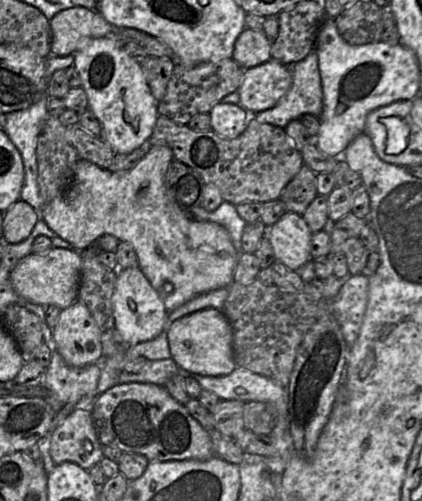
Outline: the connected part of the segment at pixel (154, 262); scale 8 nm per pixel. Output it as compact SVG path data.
M150 143L147 145L148 149L143 158L128 171L116 171L111 167L103 167L92 162L80 160L78 168L76 169L74 184L70 187L67 193L58 195L56 198L42 198L42 218L56 235L66 238L77 248L88 248L90 243L101 235L116 236L120 240L131 242L135 246L138 254L138 264L149 276L168 312L171 312L199 293L214 290L222 286L233 285L233 280L236 276L238 266L238 252L233 244L229 231L222 223L187 217L187 215L180 214L174 208L172 190L170 189L170 166L175 159L179 158L174 155L173 150L168 143Z

